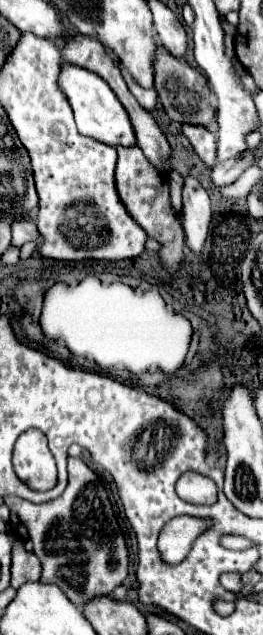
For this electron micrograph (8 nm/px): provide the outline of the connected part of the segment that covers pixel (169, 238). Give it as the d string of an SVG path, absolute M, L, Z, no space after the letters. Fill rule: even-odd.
M118 147L118 165L116 165L116 185L118 185L118 193L126 205L126 209L130 211L130 215L138 221L138 225L153 238L160 243L164 243L164 247L160 249L162 261L166 265L166 269L176 271L182 263L182 243L184 243L184 231L182 225L178 223L172 207L170 207L170 193L168 193L168 181L164 179L162 173L158 173L148 159L144 157L144 153L140 151L140 147Z

